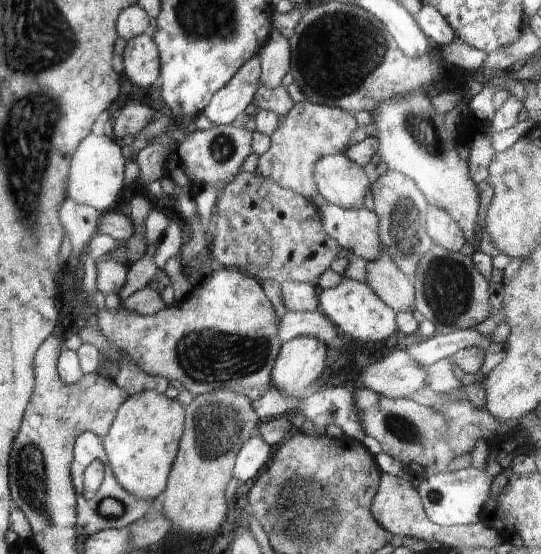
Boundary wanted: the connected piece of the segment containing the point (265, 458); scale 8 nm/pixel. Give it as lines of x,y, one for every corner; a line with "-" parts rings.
256,433
240,448
237,453
232,476
238,484
245,484
256,479
263,468
269,464
274,449

